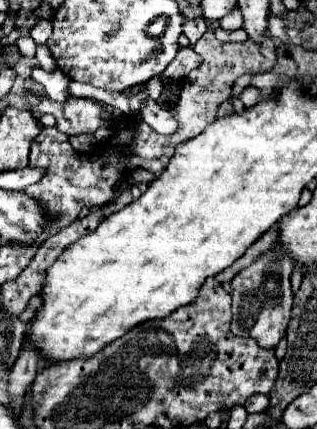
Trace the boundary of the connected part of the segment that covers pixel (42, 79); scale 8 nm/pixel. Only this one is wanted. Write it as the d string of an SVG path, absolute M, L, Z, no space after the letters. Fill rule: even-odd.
M34 66L32 68L32 80L36 80L38 84L44 86L46 94L60 102L60 100L66 100L68 98L68 78L64 72L60 70L54 70L54 72L44 72L40 66Z

